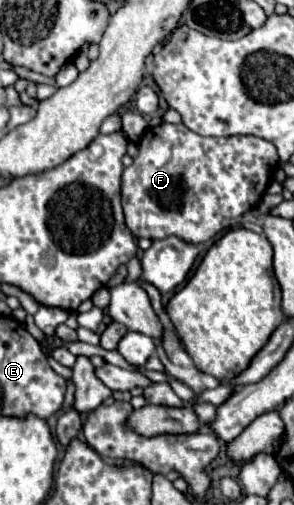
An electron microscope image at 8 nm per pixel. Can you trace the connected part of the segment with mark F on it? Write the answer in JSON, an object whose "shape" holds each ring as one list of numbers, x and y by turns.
{"shape":[[168,122,148,128,138,140,138,156,122,174,126,224,136,238,176,236,190,244,204,244,220,230,234,228,240,216,260,202,274,164,278,164,276,146,258,136,206,138,184,124]]}

